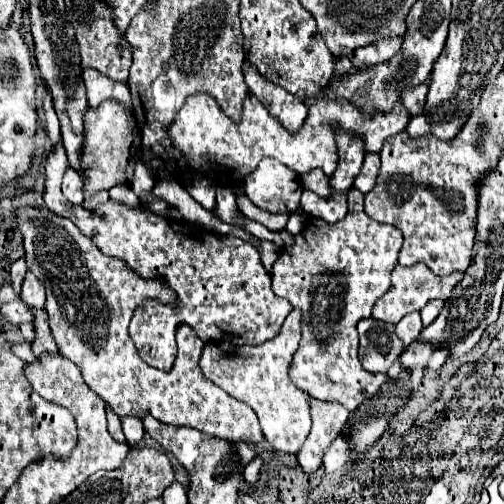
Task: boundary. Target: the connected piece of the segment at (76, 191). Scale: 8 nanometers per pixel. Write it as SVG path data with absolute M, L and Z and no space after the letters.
M67 168L67 170L65 170L61 190L63 190L63 194L65 194L65 198L67 198L69 202L75 202L75 204L81 204L81 202L83 202L81 178L77 178L77 172L75 172L73 168Z

